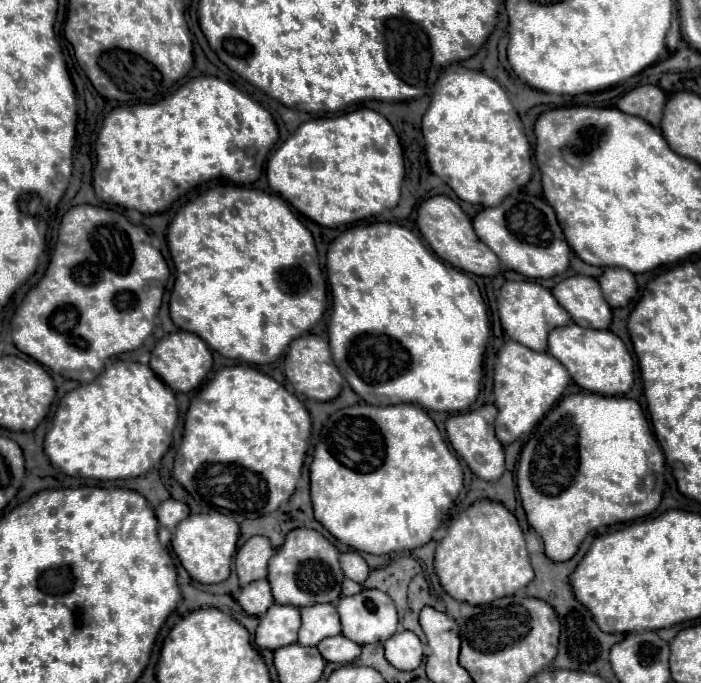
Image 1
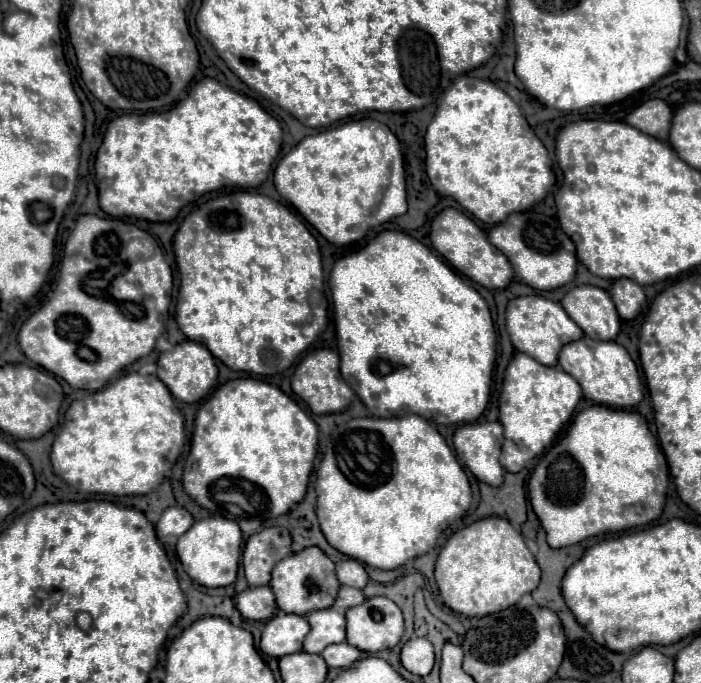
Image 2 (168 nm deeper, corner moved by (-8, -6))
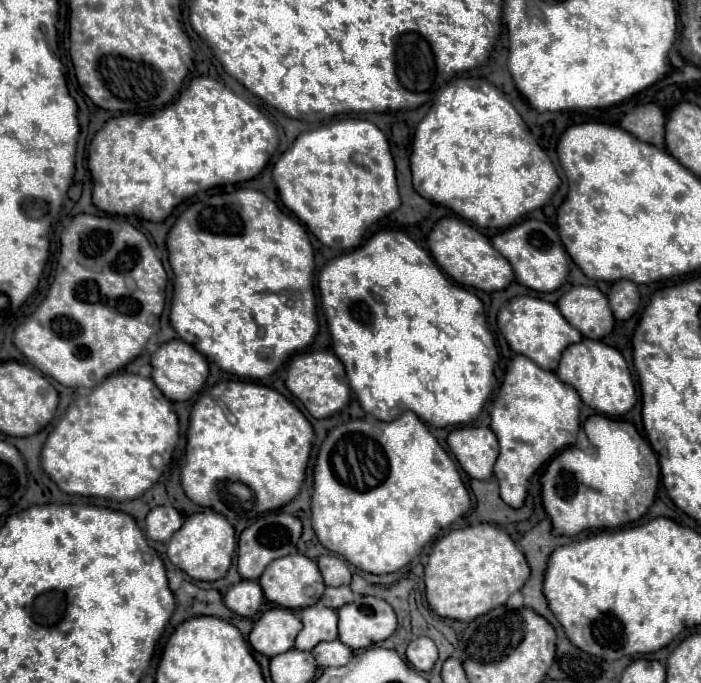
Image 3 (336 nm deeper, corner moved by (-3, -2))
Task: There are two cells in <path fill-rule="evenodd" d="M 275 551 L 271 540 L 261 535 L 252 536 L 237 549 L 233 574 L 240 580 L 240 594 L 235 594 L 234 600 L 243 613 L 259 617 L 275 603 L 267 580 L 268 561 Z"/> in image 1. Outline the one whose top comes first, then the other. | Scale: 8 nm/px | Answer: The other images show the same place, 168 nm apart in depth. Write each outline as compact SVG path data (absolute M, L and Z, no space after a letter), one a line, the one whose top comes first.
M255 535L246 540L235 555L236 571L233 574L240 580L238 588L254 580L267 579L268 561L275 551L267 536Z
M267 579L254 580L237 591L240 591L240 594L238 597L235 594L234 600L239 604L241 611L248 615L262 616L275 603Z

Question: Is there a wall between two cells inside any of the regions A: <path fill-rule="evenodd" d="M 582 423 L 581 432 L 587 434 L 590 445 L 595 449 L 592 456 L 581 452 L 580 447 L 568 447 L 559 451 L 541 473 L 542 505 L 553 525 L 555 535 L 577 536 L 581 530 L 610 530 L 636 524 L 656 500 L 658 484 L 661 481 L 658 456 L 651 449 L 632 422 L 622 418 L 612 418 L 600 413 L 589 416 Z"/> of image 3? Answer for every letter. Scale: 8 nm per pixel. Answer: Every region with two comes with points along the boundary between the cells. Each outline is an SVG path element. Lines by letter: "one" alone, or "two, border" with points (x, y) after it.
A: one

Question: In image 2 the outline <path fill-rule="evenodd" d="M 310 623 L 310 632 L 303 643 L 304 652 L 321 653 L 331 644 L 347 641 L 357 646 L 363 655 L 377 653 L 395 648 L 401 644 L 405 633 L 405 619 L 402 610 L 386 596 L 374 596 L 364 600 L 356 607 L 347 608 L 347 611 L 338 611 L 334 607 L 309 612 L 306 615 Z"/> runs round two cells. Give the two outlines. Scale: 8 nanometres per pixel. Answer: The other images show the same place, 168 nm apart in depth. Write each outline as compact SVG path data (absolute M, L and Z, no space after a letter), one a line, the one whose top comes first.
M374 596L356 607L347 608L345 613L346 641L357 646L363 655L395 648L401 644L405 633L405 619L402 610L386 596Z
M334 607L309 612L306 615L310 632L303 643L304 652L321 653L331 644L346 641L345 613Z

